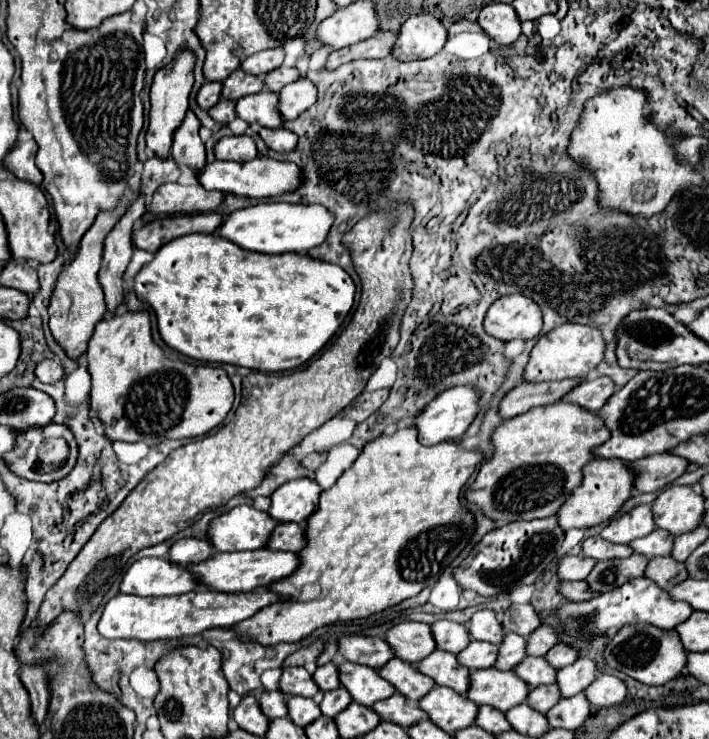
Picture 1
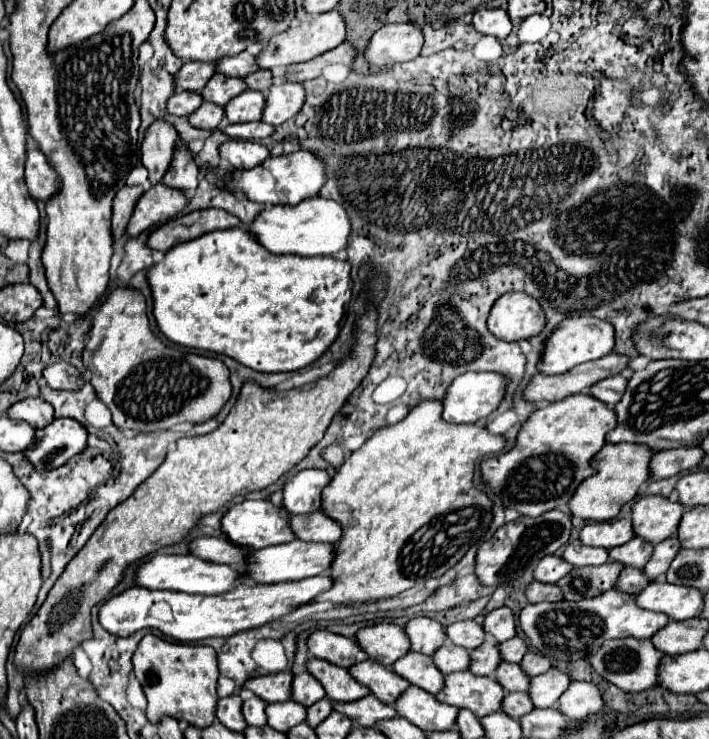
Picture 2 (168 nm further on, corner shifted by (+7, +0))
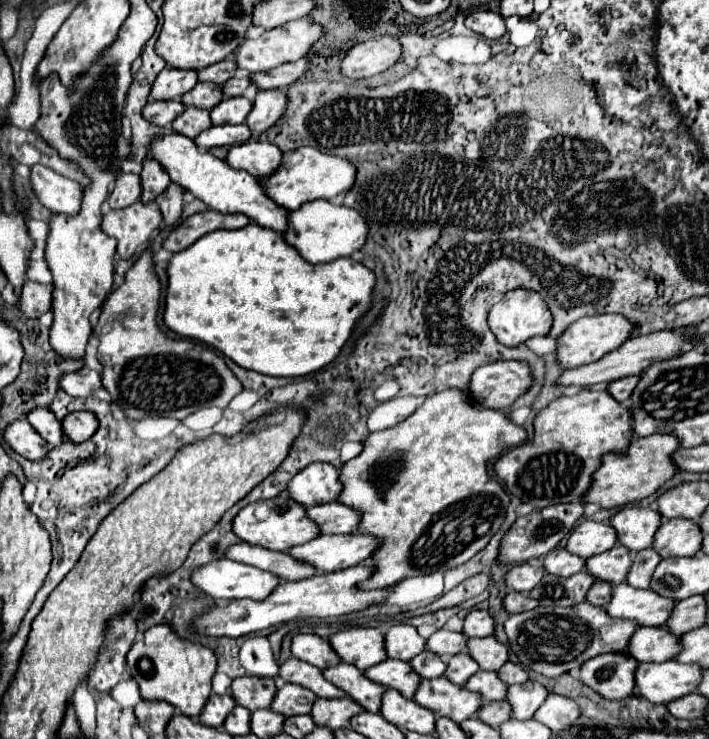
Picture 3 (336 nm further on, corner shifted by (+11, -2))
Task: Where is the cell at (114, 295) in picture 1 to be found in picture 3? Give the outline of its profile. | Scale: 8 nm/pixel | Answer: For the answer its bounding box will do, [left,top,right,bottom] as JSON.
[109,174,141,208]

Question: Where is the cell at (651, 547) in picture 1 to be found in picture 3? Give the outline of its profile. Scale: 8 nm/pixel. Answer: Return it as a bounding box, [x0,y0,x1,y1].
[585,544,631,584]

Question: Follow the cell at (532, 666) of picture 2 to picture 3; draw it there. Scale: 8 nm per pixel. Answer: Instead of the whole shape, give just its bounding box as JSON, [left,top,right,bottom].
[497,662,527,686]

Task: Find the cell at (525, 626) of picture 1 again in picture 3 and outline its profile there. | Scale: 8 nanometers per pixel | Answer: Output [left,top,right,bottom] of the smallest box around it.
[463,610,493,638]

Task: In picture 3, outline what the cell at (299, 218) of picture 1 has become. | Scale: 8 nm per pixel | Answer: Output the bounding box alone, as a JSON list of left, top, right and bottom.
[283,200,369,264]

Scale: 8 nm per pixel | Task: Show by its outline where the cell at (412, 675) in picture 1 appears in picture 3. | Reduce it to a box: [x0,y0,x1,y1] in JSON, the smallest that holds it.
[323,662,385,712]

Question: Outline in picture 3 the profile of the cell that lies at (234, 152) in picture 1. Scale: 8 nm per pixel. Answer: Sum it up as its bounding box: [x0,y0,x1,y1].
[227,140,283,178]

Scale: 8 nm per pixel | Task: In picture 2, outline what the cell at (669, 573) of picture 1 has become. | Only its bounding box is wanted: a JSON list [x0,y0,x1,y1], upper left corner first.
[617,566,655,594]

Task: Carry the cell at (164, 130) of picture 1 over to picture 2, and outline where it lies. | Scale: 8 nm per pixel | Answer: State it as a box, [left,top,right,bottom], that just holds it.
[141,118,177,184]

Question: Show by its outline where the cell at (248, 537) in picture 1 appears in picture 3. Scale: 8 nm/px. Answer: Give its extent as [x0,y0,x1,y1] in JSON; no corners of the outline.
[233,490,321,552]

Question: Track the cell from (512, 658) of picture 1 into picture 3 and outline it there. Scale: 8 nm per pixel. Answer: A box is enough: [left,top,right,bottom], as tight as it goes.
[443,652,479,686]

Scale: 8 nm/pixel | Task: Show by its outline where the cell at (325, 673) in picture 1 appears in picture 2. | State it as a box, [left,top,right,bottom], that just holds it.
[293,672,325,706]

